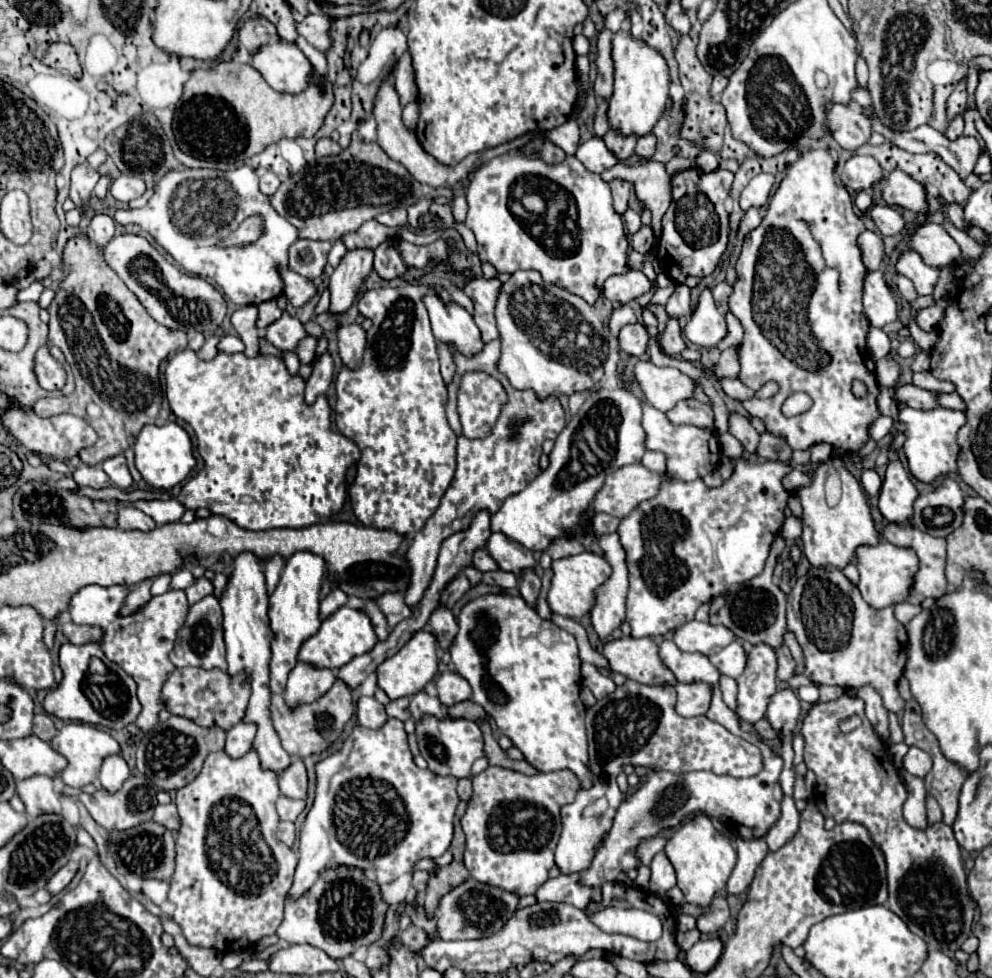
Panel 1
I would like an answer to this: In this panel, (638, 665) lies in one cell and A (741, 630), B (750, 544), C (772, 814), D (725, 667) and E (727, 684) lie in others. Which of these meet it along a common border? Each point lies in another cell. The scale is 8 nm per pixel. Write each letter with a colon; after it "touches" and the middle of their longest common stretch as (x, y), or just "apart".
A: apart
B: touches (643, 636)
C: touches (664, 662)
D: apart
E: apart

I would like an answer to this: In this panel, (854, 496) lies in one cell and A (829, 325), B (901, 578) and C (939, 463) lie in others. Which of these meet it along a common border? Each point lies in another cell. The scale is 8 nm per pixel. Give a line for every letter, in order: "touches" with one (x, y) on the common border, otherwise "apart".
A: touches (842, 453)
B: touches (865, 544)
C: apart

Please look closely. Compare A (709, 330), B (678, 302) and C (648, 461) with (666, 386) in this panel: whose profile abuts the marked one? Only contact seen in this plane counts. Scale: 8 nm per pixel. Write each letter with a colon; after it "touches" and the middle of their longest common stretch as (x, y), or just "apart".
A: apart
B: apart
C: apart

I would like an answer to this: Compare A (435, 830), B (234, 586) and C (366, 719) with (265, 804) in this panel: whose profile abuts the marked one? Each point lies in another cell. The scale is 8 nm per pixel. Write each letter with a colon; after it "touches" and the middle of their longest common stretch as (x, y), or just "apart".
A: touches (294, 870)
B: touches (261, 763)
C: apart

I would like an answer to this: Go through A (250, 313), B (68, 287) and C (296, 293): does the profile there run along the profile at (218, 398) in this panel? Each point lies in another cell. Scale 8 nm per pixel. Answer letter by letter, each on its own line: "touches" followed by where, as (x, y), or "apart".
A: touches (250, 356)
B: touches (169, 357)
C: apart

